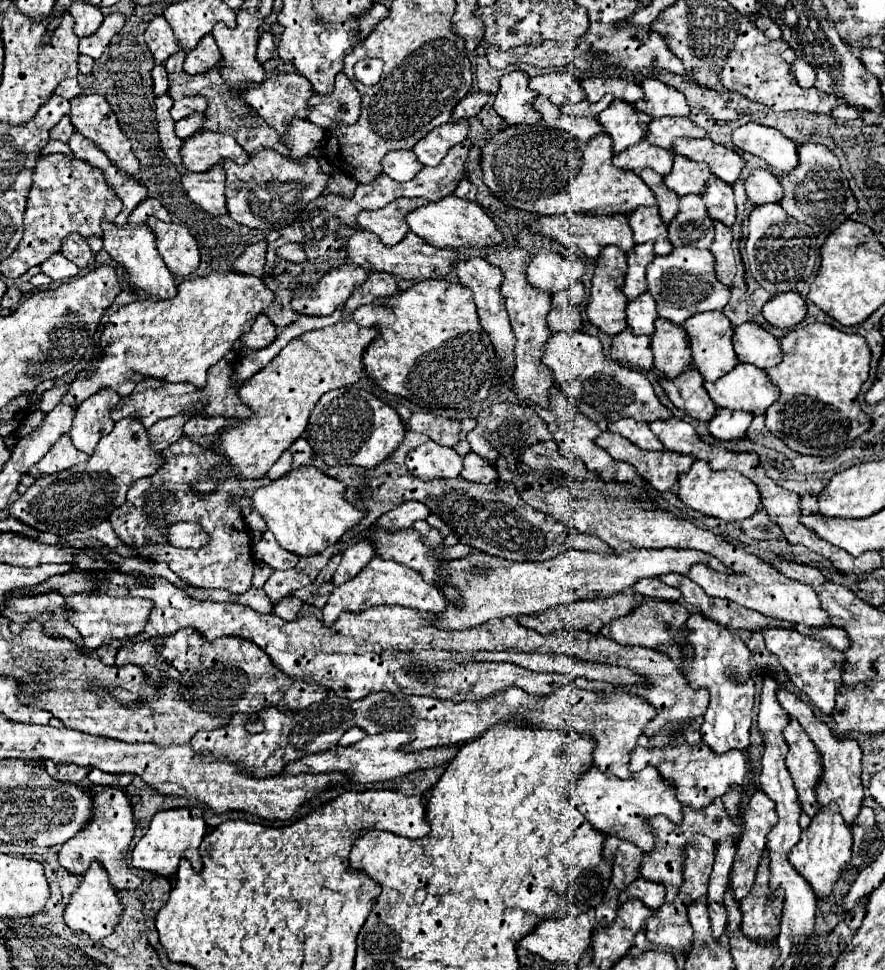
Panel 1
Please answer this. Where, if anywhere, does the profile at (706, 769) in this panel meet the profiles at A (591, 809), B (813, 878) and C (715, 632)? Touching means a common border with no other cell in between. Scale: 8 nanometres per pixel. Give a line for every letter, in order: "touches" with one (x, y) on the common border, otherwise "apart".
A: touches (663, 780)
B: apart
C: touches (724, 752)

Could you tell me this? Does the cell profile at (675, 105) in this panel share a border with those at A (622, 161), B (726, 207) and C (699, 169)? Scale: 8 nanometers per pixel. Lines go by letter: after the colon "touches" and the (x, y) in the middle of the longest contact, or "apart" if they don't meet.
A: apart
B: apart
C: apart

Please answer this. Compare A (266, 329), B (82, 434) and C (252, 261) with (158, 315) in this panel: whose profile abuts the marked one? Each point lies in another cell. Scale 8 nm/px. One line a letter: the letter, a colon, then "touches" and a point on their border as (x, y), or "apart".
A: touches (250, 328)
B: touches (96, 392)
C: touches (246, 274)

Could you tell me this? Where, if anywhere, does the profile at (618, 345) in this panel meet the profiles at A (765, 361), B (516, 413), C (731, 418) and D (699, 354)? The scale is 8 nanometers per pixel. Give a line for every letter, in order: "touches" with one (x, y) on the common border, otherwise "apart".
A: apart
B: apart
C: apart
D: apart

